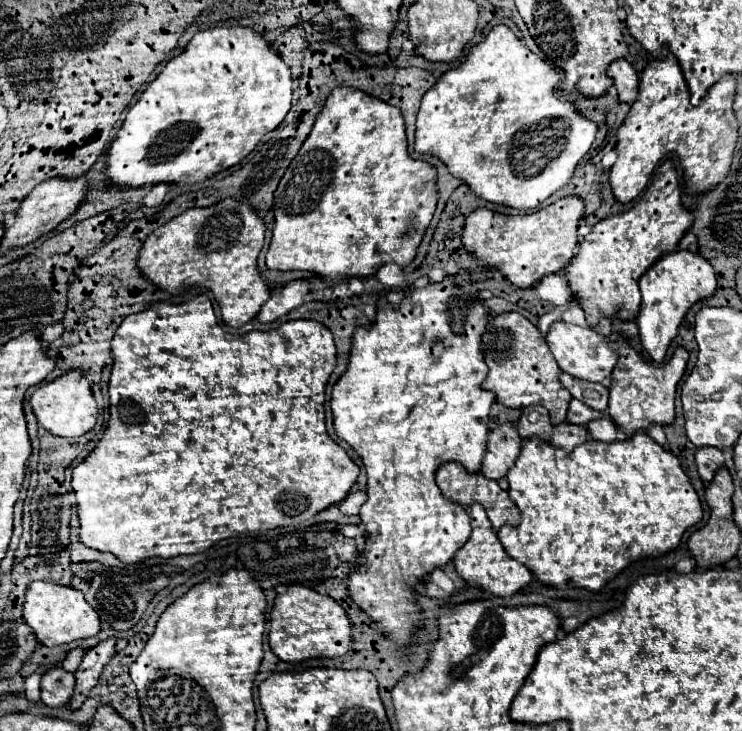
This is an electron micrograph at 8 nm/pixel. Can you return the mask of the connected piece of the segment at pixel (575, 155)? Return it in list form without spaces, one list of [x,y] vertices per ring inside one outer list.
[[[499,24],[425,92],[417,112],[415,150],[437,156],[479,198],[519,210],[533,210],[569,182],[597,132],[597,126],[573,102],[557,98],[557,86],[559,72],[533,54],[511,28]]]

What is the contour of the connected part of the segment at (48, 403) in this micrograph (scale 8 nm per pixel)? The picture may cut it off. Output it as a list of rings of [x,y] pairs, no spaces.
[[[71,370],[59,376],[57,380],[47,382],[45,386],[39,386],[33,392],[29,402],[33,406],[33,414],[37,416],[37,422],[55,436],[65,436],[65,438],[83,436],[97,422],[97,404],[95,404],[91,386],[79,370]]]

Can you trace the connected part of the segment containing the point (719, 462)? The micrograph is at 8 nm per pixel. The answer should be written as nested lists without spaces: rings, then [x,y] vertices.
[[[697,448],[695,462],[699,468],[699,476],[703,482],[711,482],[713,474],[719,466],[725,466],[725,458],[719,448]]]

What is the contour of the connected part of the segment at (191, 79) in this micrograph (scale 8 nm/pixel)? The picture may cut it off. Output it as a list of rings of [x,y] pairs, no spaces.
[[[213,26],[213,28],[207,28],[207,30],[199,30],[189,40],[185,50],[179,56],[171,58],[165,64],[165,68],[161,70],[161,74],[143,90],[143,94],[139,96],[135,106],[131,106],[121,130],[117,132],[117,138],[113,140],[113,144],[109,148],[107,182],[113,182],[115,186],[133,186],[133,188],[137,188],[137,186],[153,186],[153,184],[159,184],[159,182],[183,182],[183,184],[201,182],[207,176],[241,162],[257,146],[257,142],[261,140],[261,136],[265,132],[277,128],[283,122],[283,118],[287,116],[289,108],[291,108],[291,72],[289,72],[289,66],[281,60],[279,54],[275,54],[271,50],[271,46],[263,38],[263,34],[259,34],[259,32],[255,32],[253,28],[247,28],[247,26],[229,26],[229,28]]]

